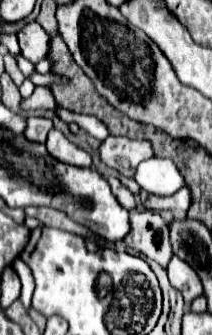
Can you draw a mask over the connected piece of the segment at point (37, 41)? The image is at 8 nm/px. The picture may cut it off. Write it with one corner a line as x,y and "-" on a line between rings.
35,21
27,23
21,31
17,31
17,39
19,39
19,45
21,45
21,53
33,65
37,65
43,59
43,47
49,47
49,45
45,45
49,35

